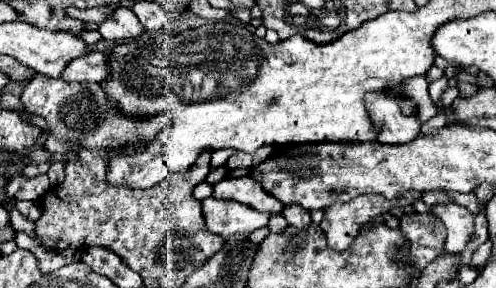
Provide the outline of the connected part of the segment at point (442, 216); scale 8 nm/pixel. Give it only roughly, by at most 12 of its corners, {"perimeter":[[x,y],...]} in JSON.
{"perimeter":[[457,203],[429,213],[445,227],[445,251],[461,251],[473,213]]}

